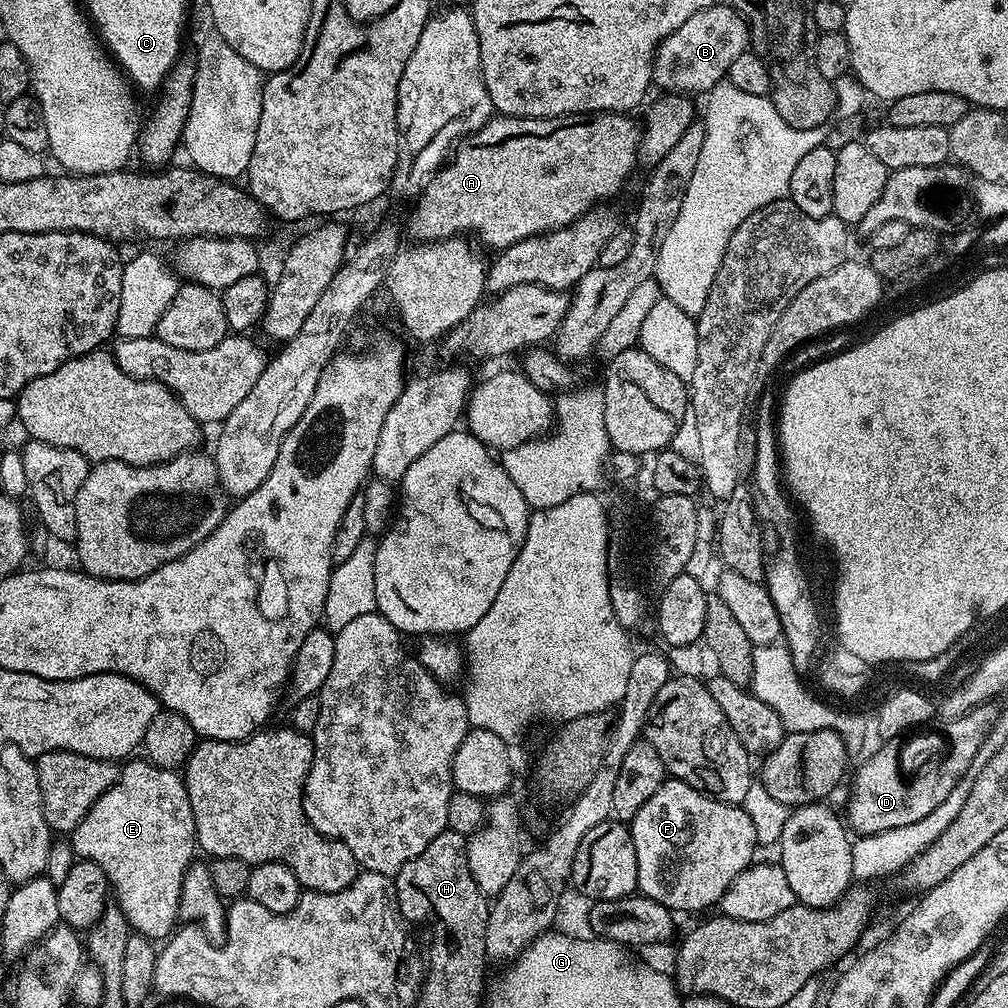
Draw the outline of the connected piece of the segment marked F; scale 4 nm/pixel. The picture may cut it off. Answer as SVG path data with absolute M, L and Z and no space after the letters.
M671 778L638 810L630 827L638 854L639 895L662 902L676 914L719 905L730 882L754 863L758 849L754 822L743 807L724 804Z

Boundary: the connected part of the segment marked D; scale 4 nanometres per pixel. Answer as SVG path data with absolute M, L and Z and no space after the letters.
M994 700L984 701L973 705L961 716L947 719L944 728L942 727L942 734L948 745L945 754L938 761L920 769L910 781L905 778L899 766L898 752L901 741L894 738L879 745L878 752L866 759L854 774L848 816L846 815L846 822L851 831L866 836L908 826L926 818L938 808L956 788L956 784L968 770L980 744L998 720L1001 705L996 703L997 701Z

